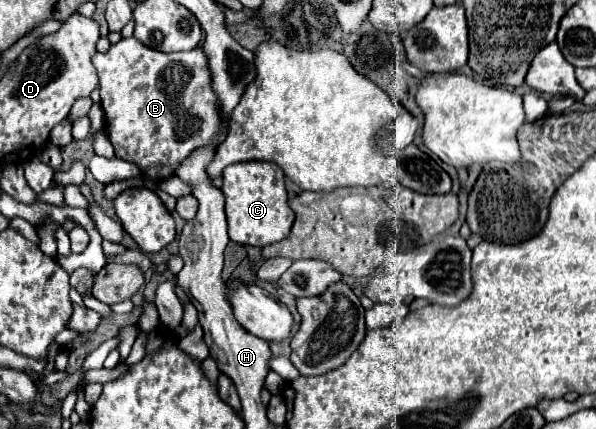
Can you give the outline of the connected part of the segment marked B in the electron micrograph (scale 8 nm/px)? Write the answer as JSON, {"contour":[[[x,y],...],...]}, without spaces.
{"contour":[[[130,37],[120,39],[110,47],[108,53],[96,53],[92,61],[100,77],[100,97],[106,115],[106,129],[110,131],[110,141],[116,149],[116,157],[140,165],[144,177],[152,179],[154,183],[164,181],[176,171],[178,161],[188,157],[200,145],[216,141],[222,117],[216,111],[216,95],[210,87],[208,63],[200,47],[184,53],[162,53]]]}

